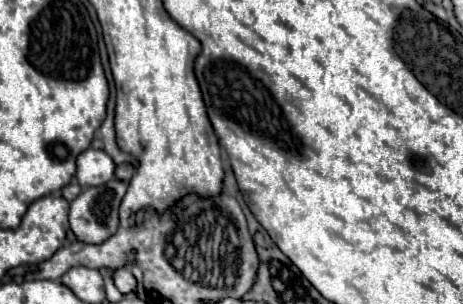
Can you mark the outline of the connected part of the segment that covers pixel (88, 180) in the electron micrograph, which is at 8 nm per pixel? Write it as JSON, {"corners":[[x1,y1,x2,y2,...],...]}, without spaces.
{"corners":[[88,148,76,158,76,180,82,188,100,186,114,178,116,164,104,150]]}

